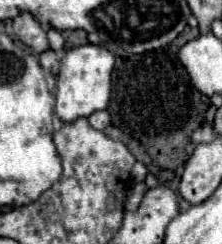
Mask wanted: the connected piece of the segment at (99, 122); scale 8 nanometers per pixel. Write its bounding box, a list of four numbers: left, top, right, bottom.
[89,111,109,131]

